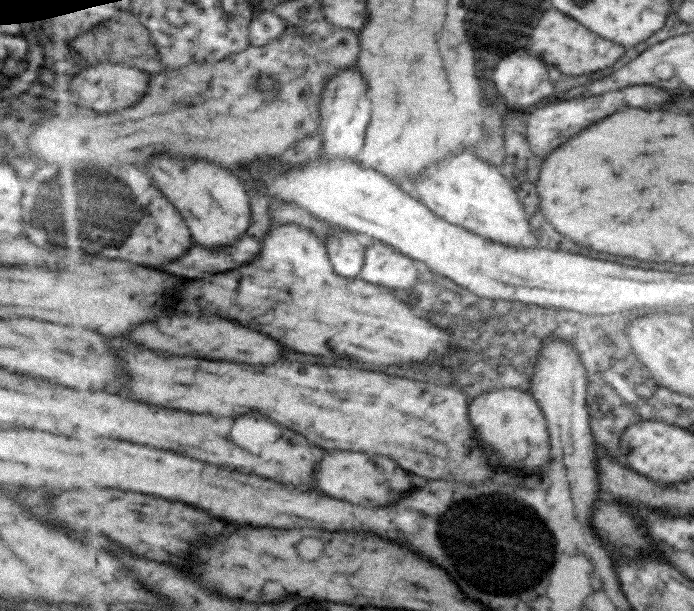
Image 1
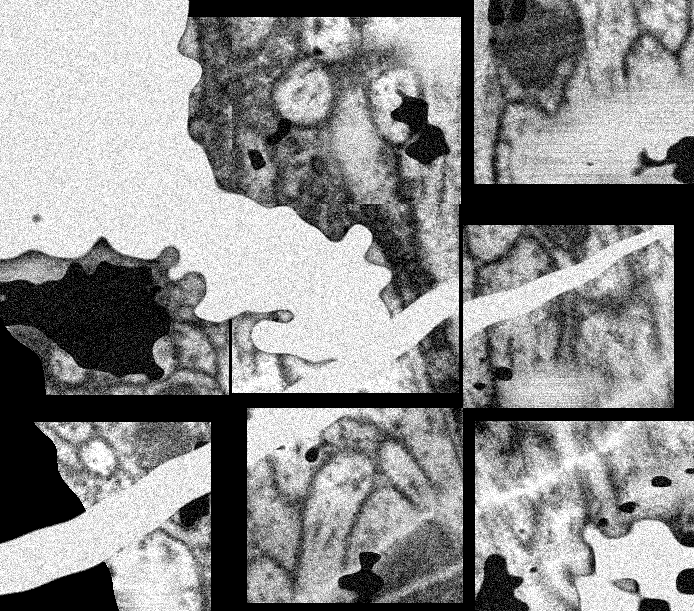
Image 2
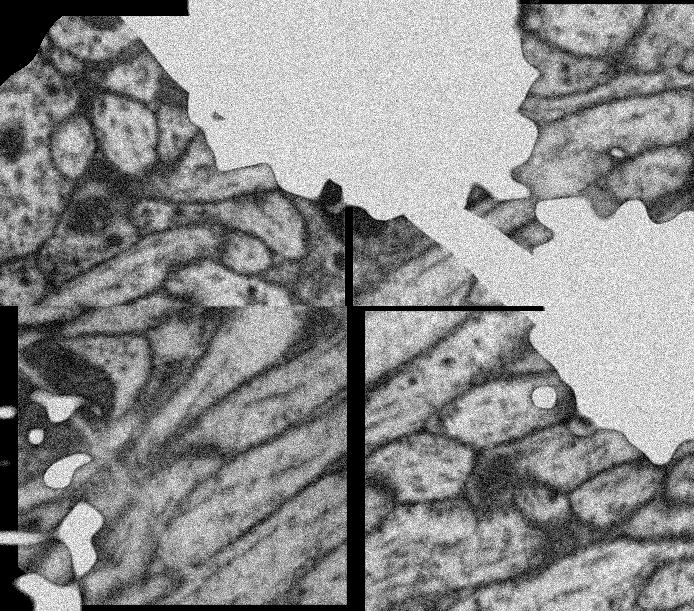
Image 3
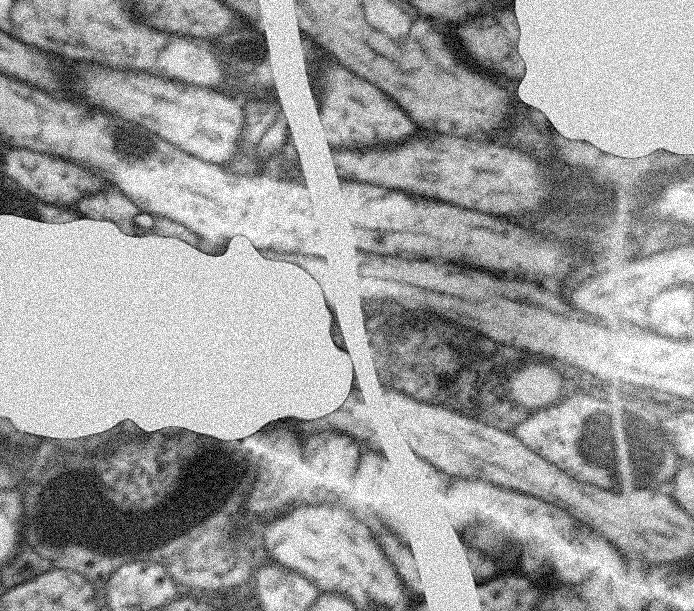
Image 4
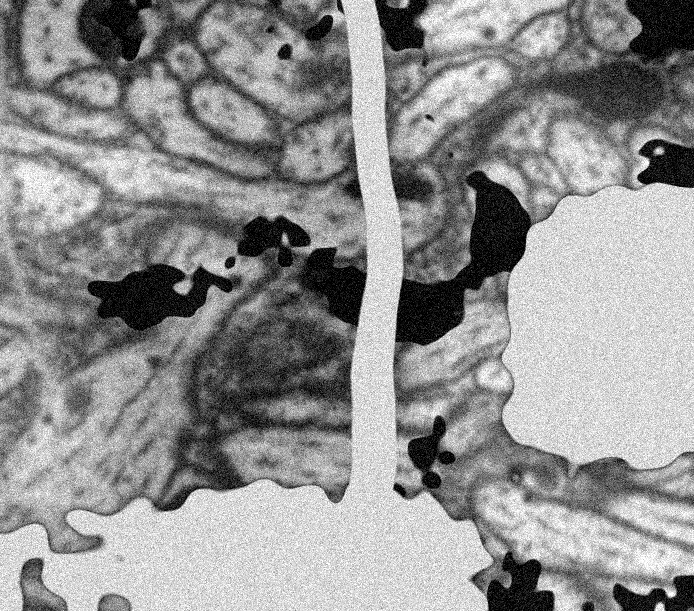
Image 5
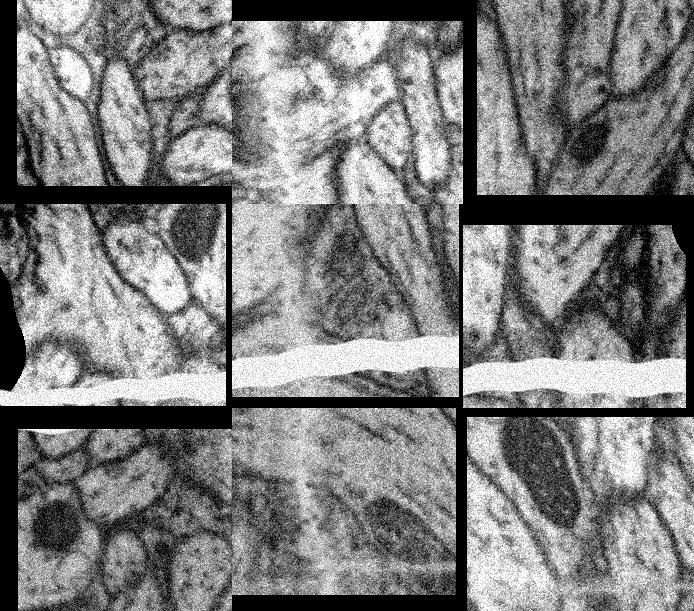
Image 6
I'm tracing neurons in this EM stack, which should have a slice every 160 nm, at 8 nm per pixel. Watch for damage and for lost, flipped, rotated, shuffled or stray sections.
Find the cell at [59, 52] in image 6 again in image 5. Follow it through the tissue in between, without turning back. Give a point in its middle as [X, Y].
[545, 37]

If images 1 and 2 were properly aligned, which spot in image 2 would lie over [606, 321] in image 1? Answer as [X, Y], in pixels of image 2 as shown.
[265, 42]

